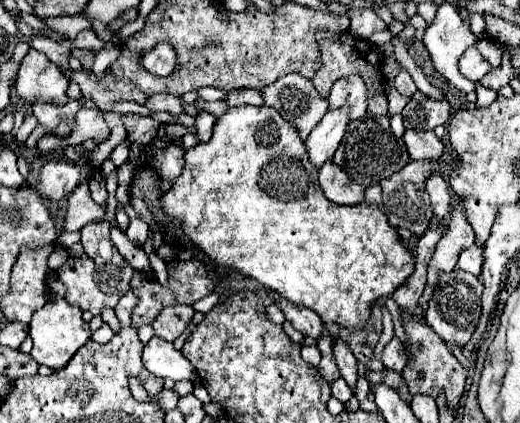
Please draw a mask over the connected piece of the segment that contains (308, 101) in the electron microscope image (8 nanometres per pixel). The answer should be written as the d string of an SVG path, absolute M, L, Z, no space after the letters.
M298 73L284 75L264 87L262 97L264 105L274 107L286 121L290 121L300 131L302 139L310 135L330 107L328 99L314 89L312 81Z

